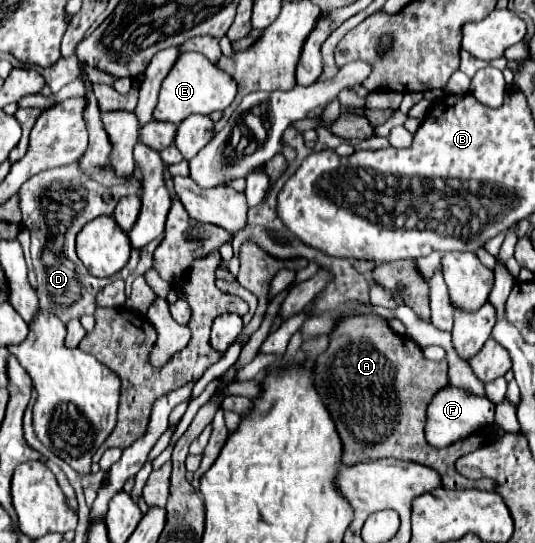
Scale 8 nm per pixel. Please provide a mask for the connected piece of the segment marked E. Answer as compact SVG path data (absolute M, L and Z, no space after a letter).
M182 53L160 87L158 105L154 119L182 123L192 113L210 115L212 111L224 111L236 97L236 81L222 71L216 63L206 59L202 53Z

